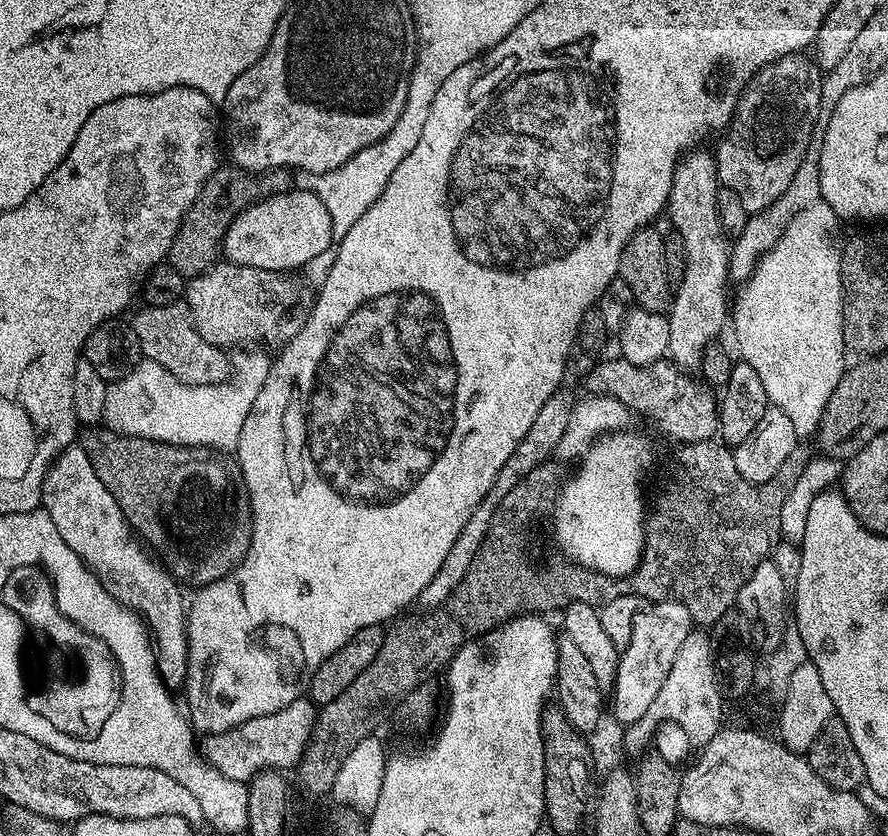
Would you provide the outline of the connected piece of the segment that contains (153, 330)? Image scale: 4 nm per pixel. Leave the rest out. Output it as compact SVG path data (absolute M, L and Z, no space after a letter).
M187 303L144 306L136 317L131 317L130 323L134 334L138 334L143 359L158 362L161 370L174 374L174 378L194 386L223 384L229 379L229 357L224 357L227 355L221 349L215 348L198 334L196 325L188 315Z

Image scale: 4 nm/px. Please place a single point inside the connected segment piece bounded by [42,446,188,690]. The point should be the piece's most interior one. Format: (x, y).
(88, 517)

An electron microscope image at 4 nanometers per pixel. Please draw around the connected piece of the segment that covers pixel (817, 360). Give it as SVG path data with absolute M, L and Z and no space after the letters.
M823 202L813 204L810 209L810 215L795 216L780 241L760 259L758 266L752 272L752 277L743 281L741 288L744 289L741 290L740 297L737 300L735 297L734 311L730 316L730 324L736 327L736 344L740 347L741 354L744 355L741 356L743 363L754 366L754 371L757 372L758 378L762 378L762 386L766 386L769 405L782 410L782 414L786 414L786 418L790 418L790 422L798 434L804 434L804 432L814 434L820 428L820 419L826 410L826 402L830 402L830 394L834 394L834 386L838 386L838 382L843 378L846 371L846 363L844 364L844 352L846 353L846 341L844 339L844 287L840 277L842 252L838 244L836 248L836 224L838 225L836 211L829 204Z

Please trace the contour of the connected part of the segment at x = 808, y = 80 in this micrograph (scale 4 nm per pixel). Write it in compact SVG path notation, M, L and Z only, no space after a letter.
M804 54L783 56L774 64L768 64L756 77L744 87L736 113L723 135L724 141L720 149L715 149L716 177L723 187L728 188L738 198L750 214L768 209L775 200L790 186L794 174L798 174L798 166L802 166L808 147L814 142L816 119L822 116L820 99L822 98L822 69L815 59Z

